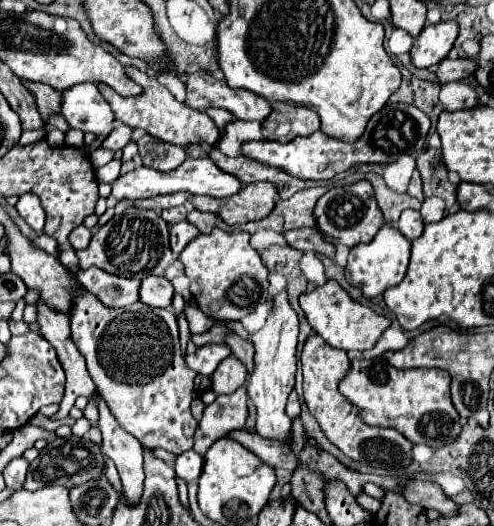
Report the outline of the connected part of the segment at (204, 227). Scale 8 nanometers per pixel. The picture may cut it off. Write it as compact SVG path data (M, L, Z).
M193 209L193 211L187 215L187 221L189 221L189 223L193 223L201 233L209 234L209 231L212 231L213 227L215 227L217 217L215 217L215 215L211 215L211 213L201 213L201 211Z

